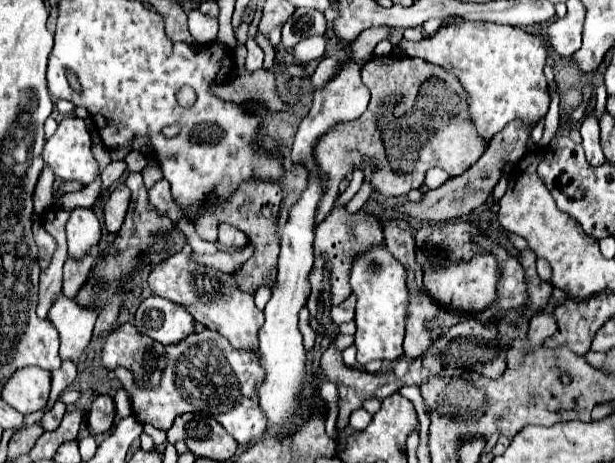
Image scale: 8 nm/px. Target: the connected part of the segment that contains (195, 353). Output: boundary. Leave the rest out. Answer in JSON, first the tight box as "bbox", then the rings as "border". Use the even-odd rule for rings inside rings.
{"bbox":[115,329,267,445],"border":[[[205,329],[177,345],[169,345],[167,355],[169,363],[157,389],[137,389],[127,369],[115,369],[119,381],[131,393],[133,413],[141,423],[151,423],[155,429],[167,431],[177,415],[191,411],[213,415],[239,445],[255,443],[267,433],[267,423],[261,415],[255,391],[257,381],[261,381],[261,367],[257,367],[257,355],[253,351],[235,349],[223,335]]]}

